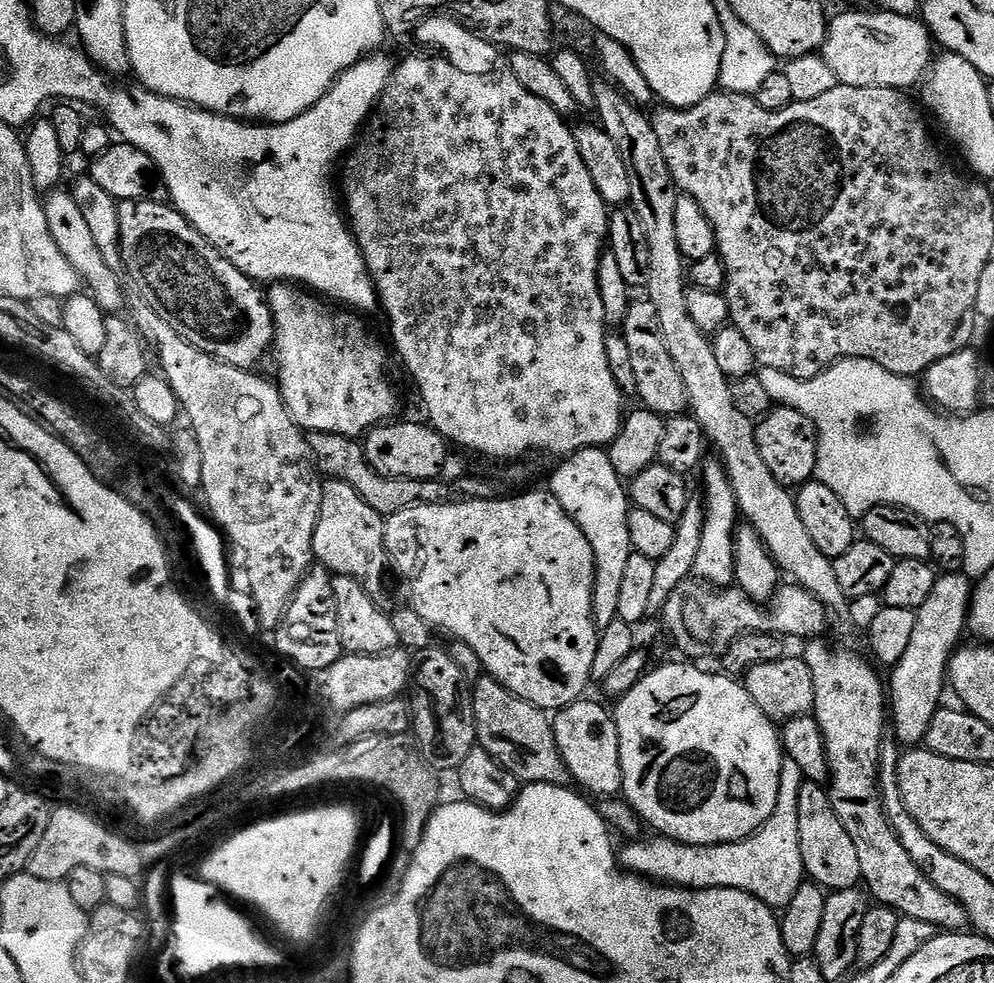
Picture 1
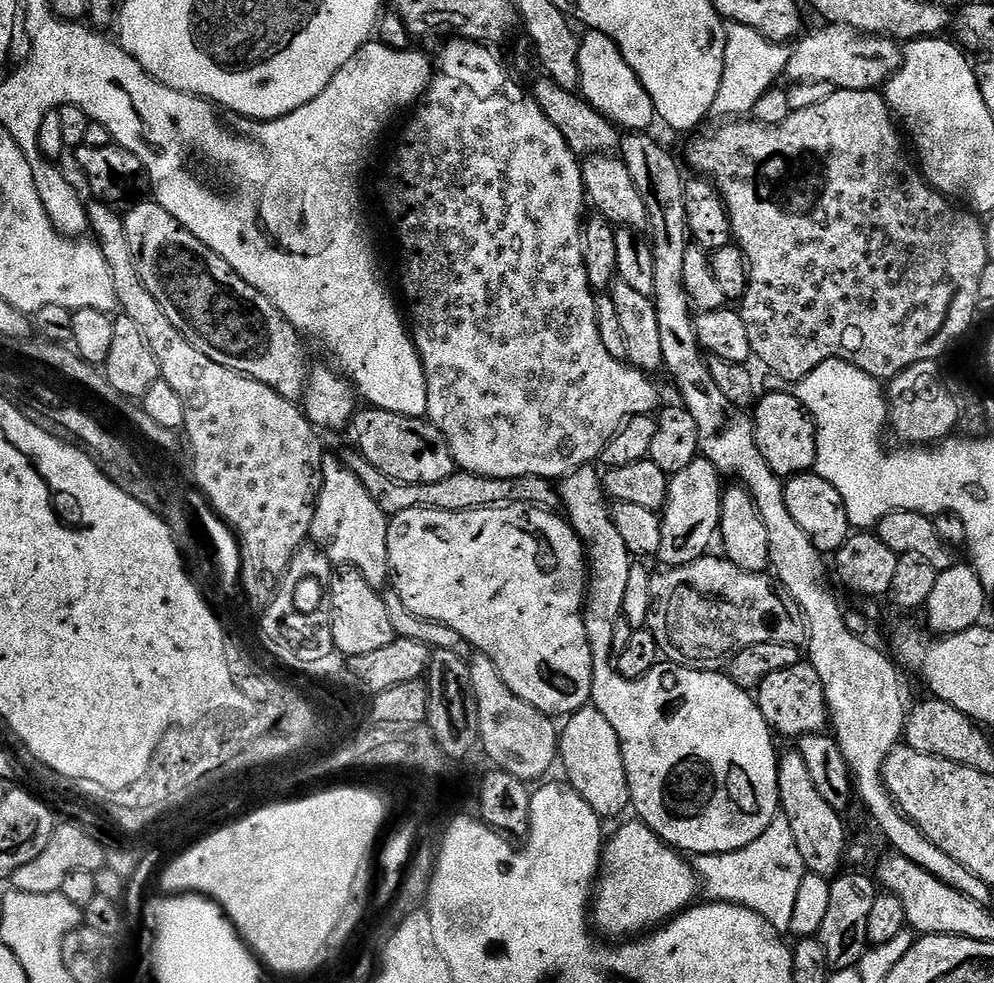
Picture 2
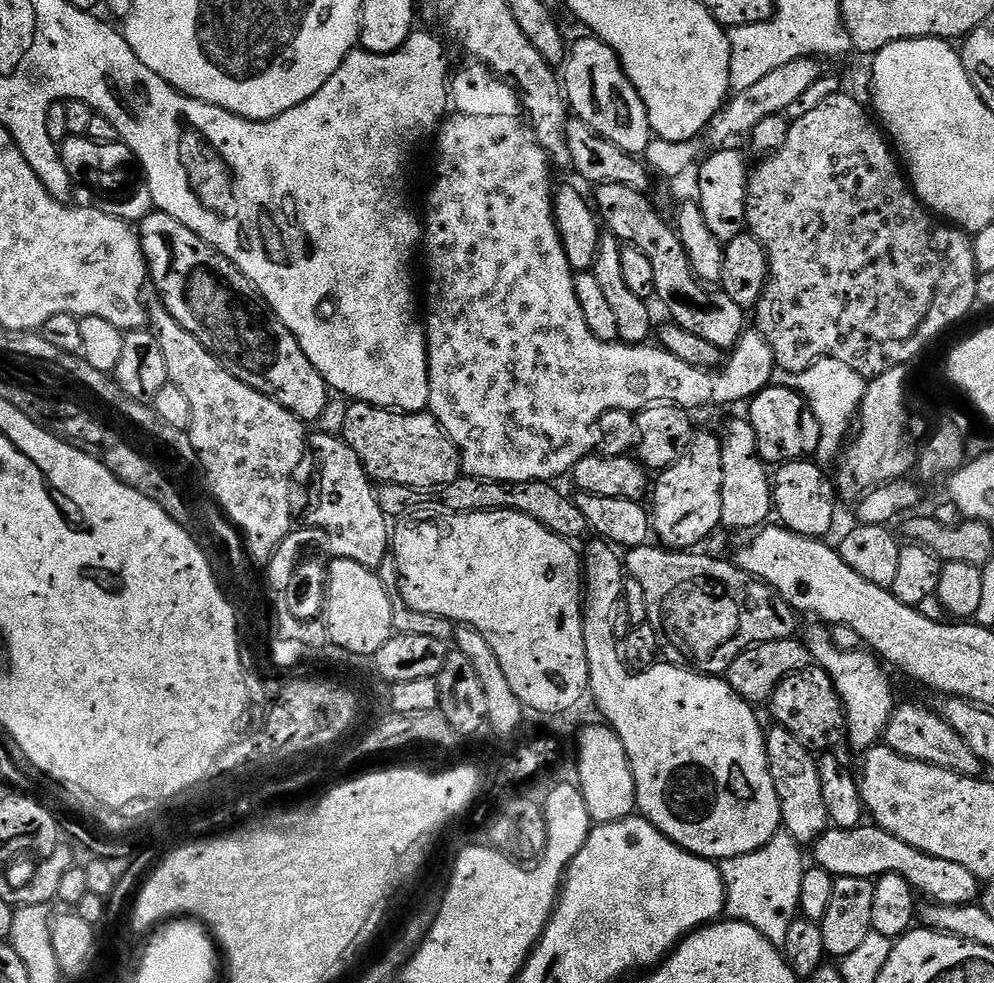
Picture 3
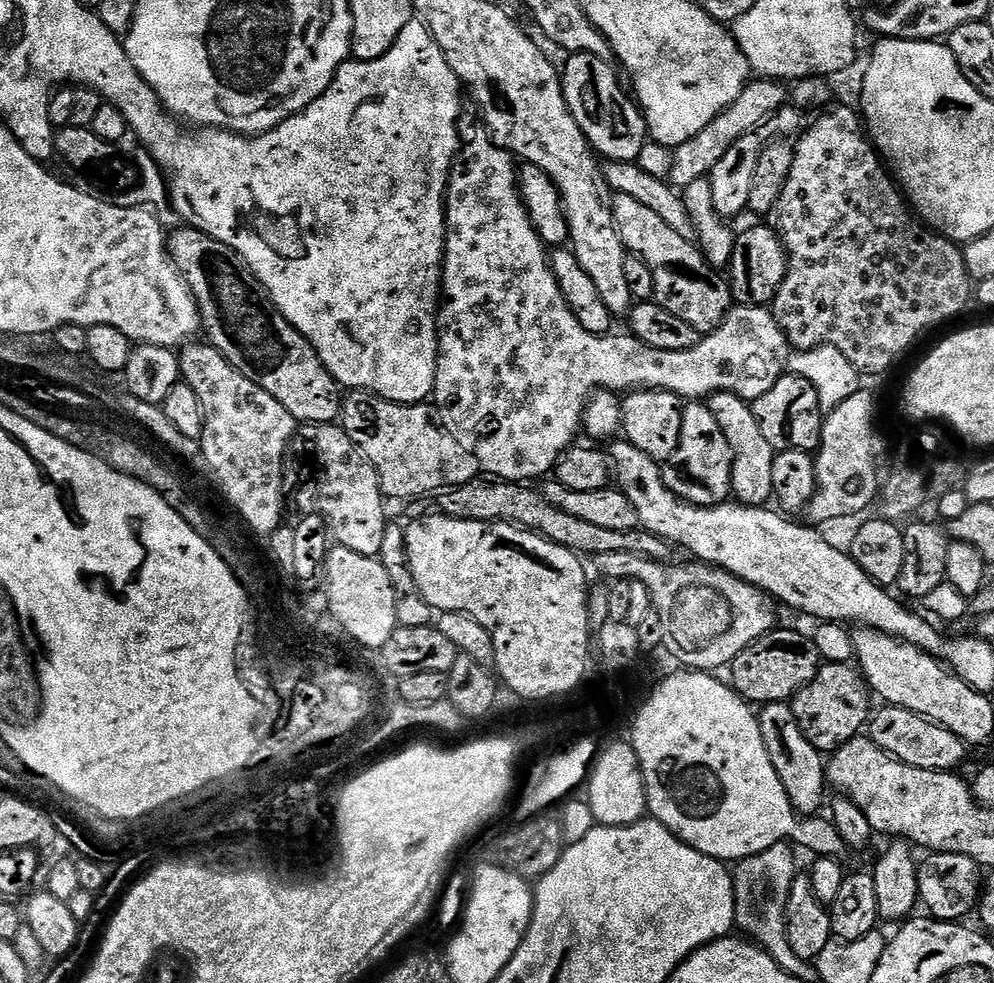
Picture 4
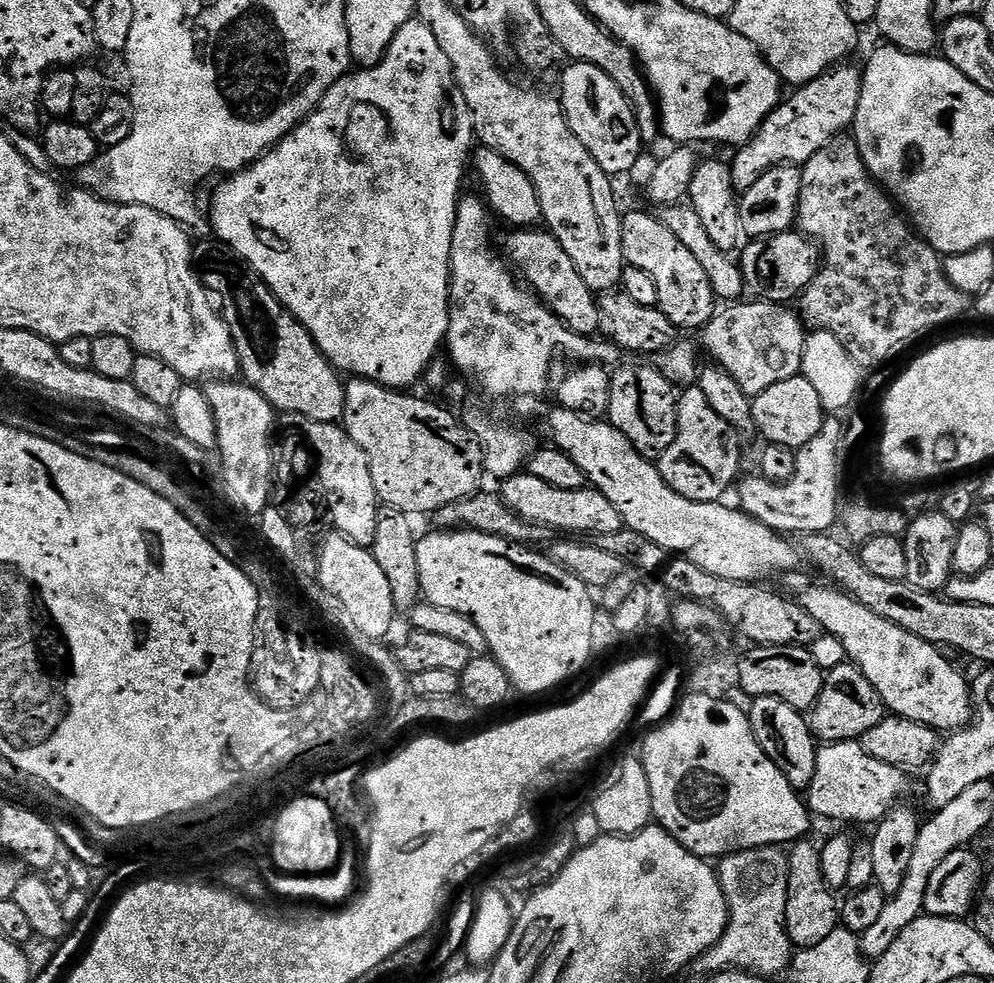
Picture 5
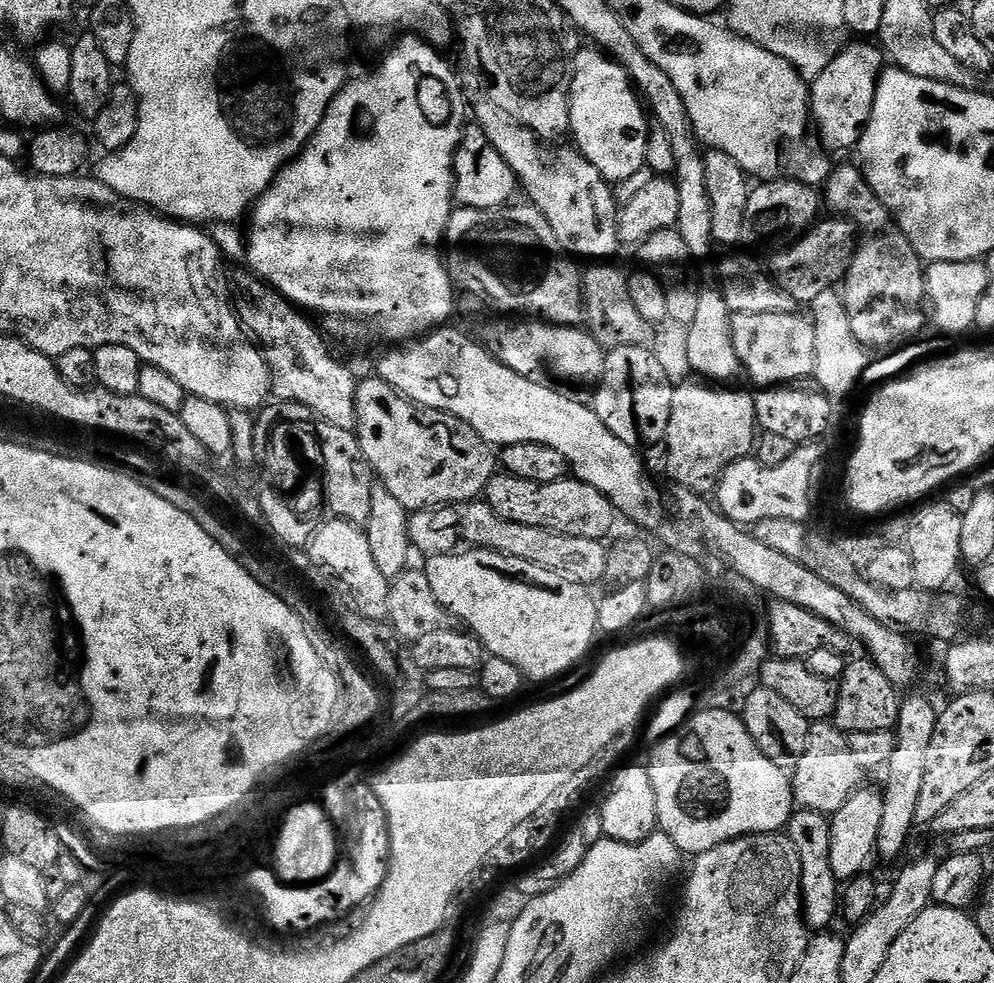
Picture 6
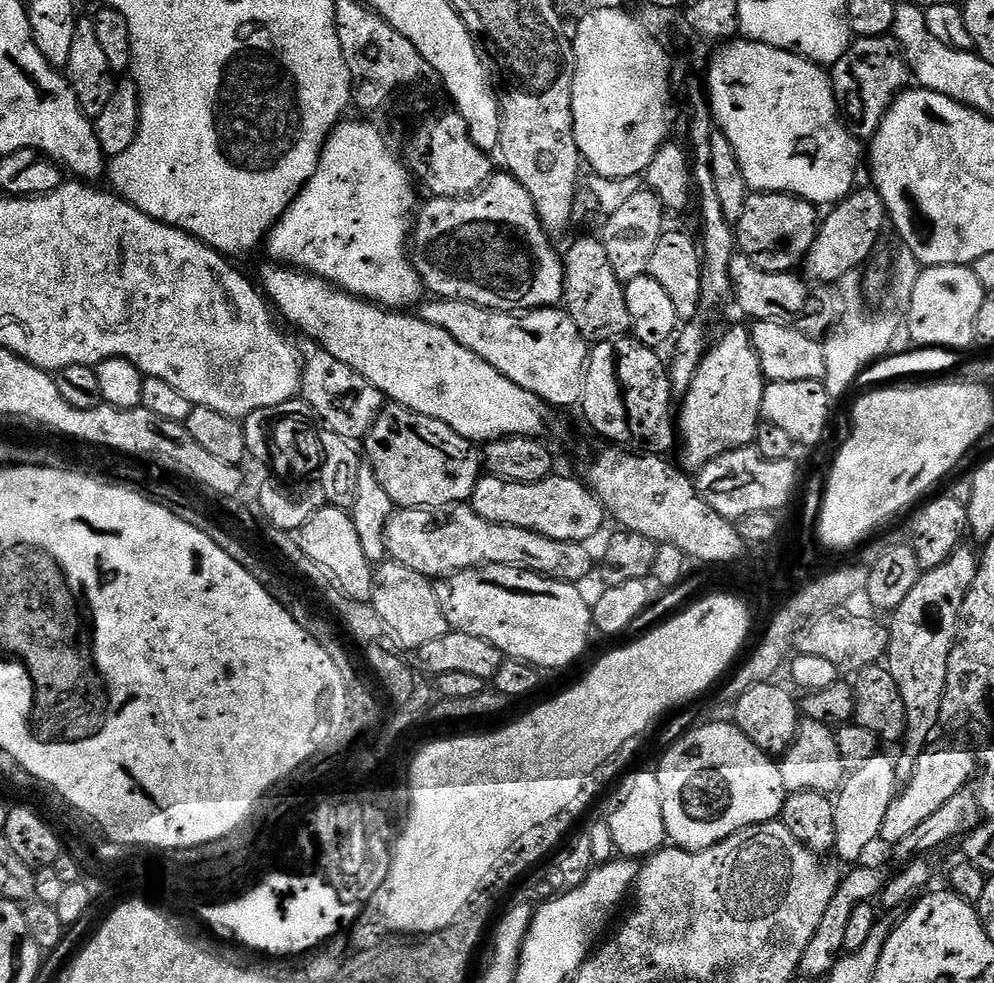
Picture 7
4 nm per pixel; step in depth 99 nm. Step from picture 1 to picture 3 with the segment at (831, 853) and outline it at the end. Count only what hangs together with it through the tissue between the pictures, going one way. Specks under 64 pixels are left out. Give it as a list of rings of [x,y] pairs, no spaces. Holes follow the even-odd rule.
[[[779,726],[767,729],[764,745],[770,774],[774,778],[774,790],[778,790],[783,831],[789,832],[802,846],[809,846],[808,844],[814,843],[824,831],[825,835],[830,828],[817,757],[811,748],[802,746],[802,742],[798,742],[798,738],[790,734],[790,730]]]

